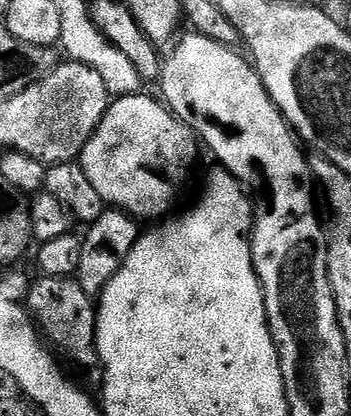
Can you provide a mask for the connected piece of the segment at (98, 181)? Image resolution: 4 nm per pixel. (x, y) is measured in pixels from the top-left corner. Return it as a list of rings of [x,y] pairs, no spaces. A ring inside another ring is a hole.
[[[138,92],[131,97],[116,97],[112,100],[101,123],[95,128],[95,134],[89,143],[85,143],[81,164],[85,175],[89,175],[93,187],[97,187],[101,199],[108,206],[121,209],[146,223],[155,220],[158,222],[172,212],[170,209],[178,203],[187,185],[187,172],[194,167],[199,149],[201,153],[201,145],[194,128],[180,121],[162,100],[154,101],[151,97],[143,96],[142,92]]]

